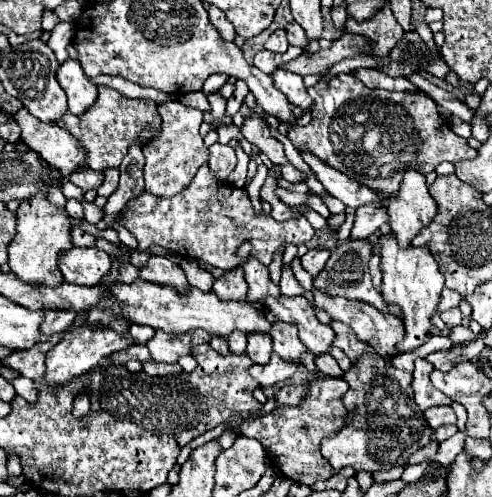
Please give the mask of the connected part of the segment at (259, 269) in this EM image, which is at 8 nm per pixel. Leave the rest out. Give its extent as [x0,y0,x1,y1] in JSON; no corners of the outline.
[242,259,280,305]

